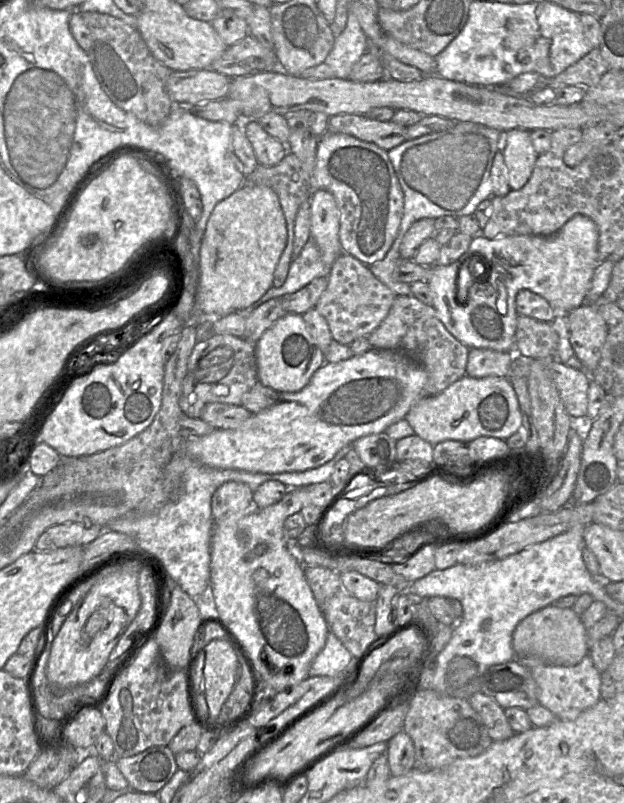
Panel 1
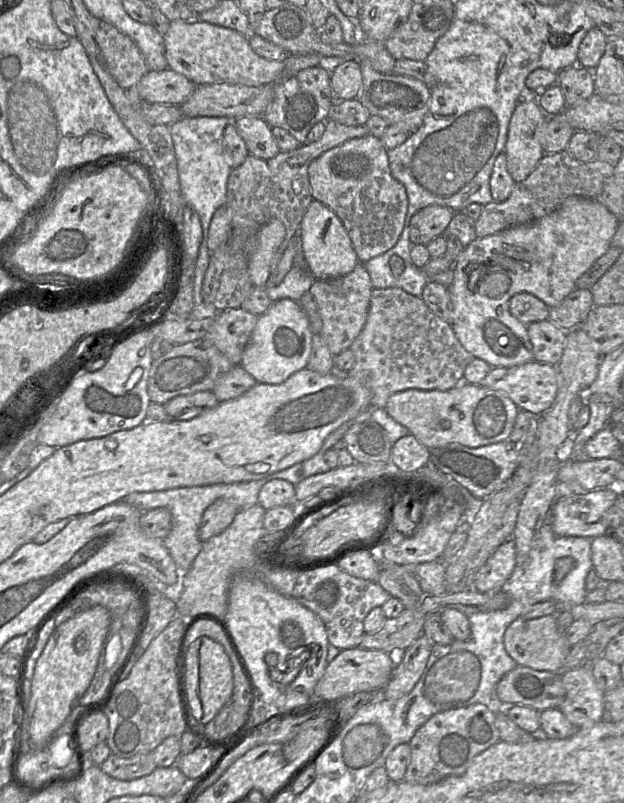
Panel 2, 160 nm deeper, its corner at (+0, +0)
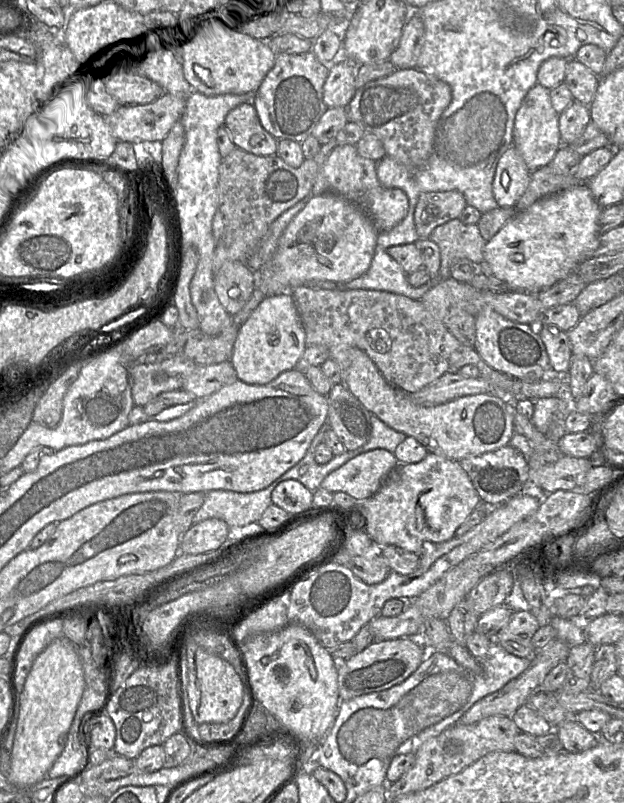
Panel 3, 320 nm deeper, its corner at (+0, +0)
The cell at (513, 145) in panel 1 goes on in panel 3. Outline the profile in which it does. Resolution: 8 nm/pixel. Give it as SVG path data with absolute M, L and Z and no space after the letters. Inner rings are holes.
M536 83L524 97L514 121L513 145L530 171L548 165L563 145L558 121L559 113L552 106L550 90Z

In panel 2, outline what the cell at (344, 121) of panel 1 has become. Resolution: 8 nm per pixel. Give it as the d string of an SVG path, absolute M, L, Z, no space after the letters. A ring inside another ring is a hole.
M325 120L325 131L318 141L302 144L292 151L280 151L268 160L249 154L241 166L232 169L227 184L226 203L231 208L231 235L225 245L211 252L202 285L202 295L206 302L213 304L218 311L241 307L254 288L248 272L248 258L257 232L273 219L280 220L285 226L285 238L271 262L272 273L290 242L298 236L303 216L314 199L308 176L309 165L324 152L349 139L368 134L365 124L347 126Z

